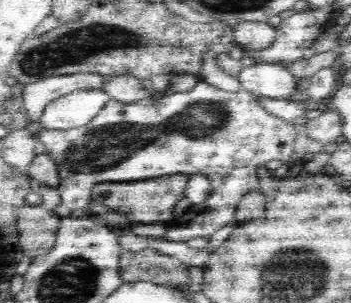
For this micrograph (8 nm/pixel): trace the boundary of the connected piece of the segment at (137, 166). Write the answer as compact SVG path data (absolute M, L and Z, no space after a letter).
M200 79L191 91L175 92L161 98L148 96L137 103L119 103L108 99L103 109L87 125L67 131L44 129L37 133L37 138L45 143L45 152L51 154L51 158L57 163L60 182L56 188L59 190L61 203L69 209L85 207L91 201L91 189L97 183L135 181L176 173L204 175L210 181L211 192L205 204L211 209L211 215L203 215L203 219L187 219L185 231L177 231L177 221L173 219L167 223L167 231L160 236L169 243L189 243L191 237L209 237L211 231L223 227L223 223L231 223L239 200L248 191L259 187L259 167L270 161L279 161L282 165L289 165L289 173L293 173L293 169L303 169L303 165L293 159L296 135L295 124L265 111L256 95L245 88L231 93Z

